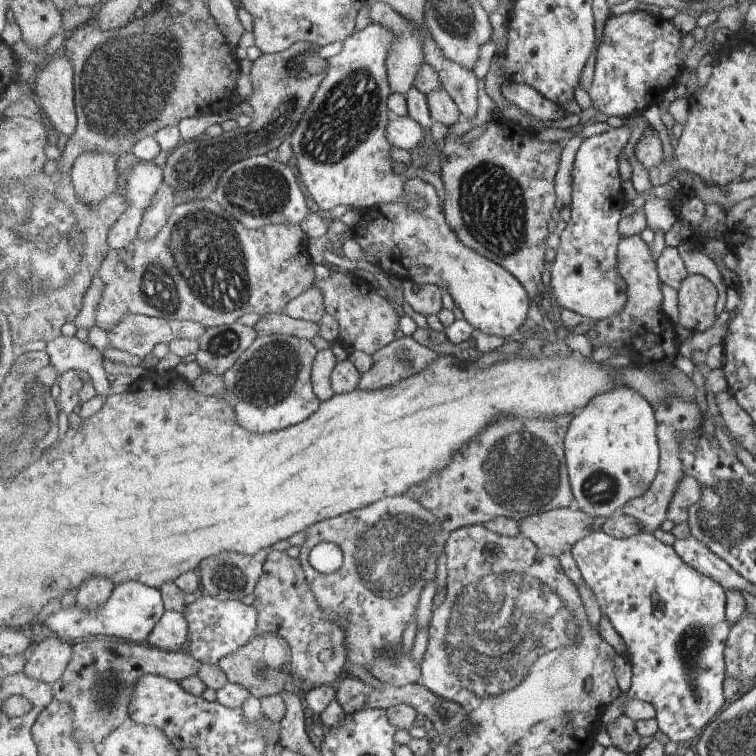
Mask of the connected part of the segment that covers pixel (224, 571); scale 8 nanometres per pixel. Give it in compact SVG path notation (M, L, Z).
M286 540L273 544L268 549L263 549L256 555L241 555L239 553L223 552L217 558L207 558L198 568L202 580L202 590L221 601L243 600L249 594L254 594L259 581L264 573L264 566L272 550L285 551L290 547Z

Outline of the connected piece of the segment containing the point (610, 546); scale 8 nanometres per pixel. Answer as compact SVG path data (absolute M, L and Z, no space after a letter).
M605 531L593 532L587 538L580 540L572 550L572 555L582 572L582 577L586 585L595 593L601 610L606 618L612 623L614 630L622 637L622 640L627 646L628 662L632 666L631 686L627 694L623 694L619 700L608 708L605 718L602 718L606 723L613 722L619 717L624 716L624 702L631 699L639 699L653 704L657 711L657 720L661 730L661 736L666 739L675 741L678 744L687 744L693 736L701 734L703 728L707 726L717 714L719 714L727 702L726 694L724 693L724 682L727 680L728 668L725 658L725 649L728 646L728 636L732 630L732 624L729 622L726 614L726 602L728 601L727 589L716 579L709 575L703 574L696 567L686 563L681 555L673 546L663 544L653 536L653 533L643 532L637 536L629 537L628 539L618 539L613 535L607 534Z

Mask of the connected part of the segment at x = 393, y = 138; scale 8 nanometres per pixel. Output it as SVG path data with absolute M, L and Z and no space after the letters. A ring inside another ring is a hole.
M392 117L387 129L389 142L397 147L406 149L408 152L419 146L425 138L426 130L414 118Z

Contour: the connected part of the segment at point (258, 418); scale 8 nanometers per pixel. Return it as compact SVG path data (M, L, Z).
M278 334L257 336L252 345L225 374L223 382L226 392L229 392L233 398L241 400L235 402L237 405L233 406L239 424L241 424L241 410L243 410L243 426L259 434L288 429L290 426L307 421L312 414L315 414L322 403L314 390L312 379L312 368L318 352L309 339Z

